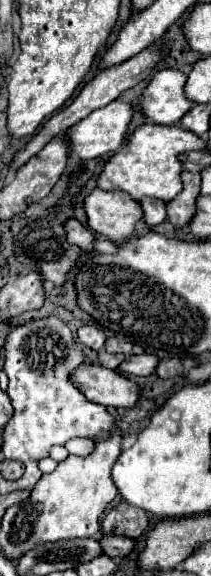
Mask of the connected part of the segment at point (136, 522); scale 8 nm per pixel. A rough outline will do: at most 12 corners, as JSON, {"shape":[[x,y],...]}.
{"shape":[[121,500],[101,524],[103,534],[139,538],[145,510]]}

